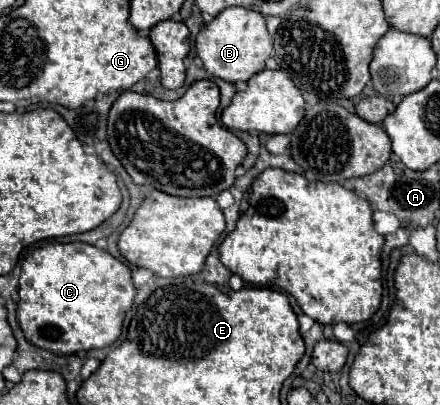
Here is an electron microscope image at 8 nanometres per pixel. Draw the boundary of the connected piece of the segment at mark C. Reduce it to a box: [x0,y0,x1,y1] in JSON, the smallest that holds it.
[17,242,135,356]

